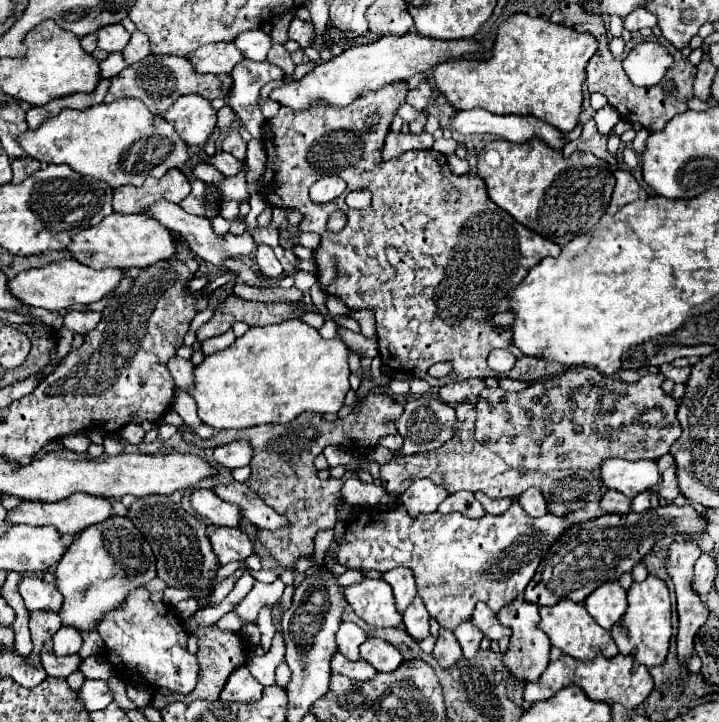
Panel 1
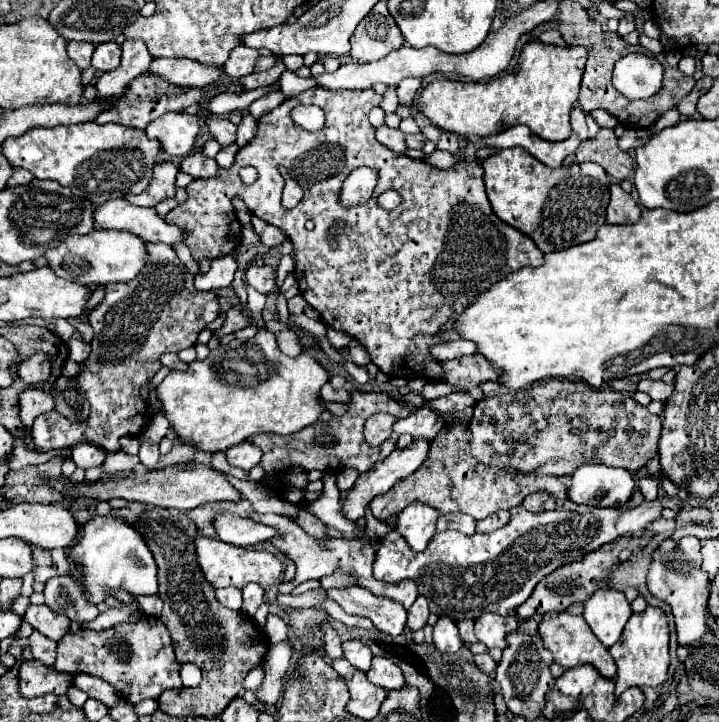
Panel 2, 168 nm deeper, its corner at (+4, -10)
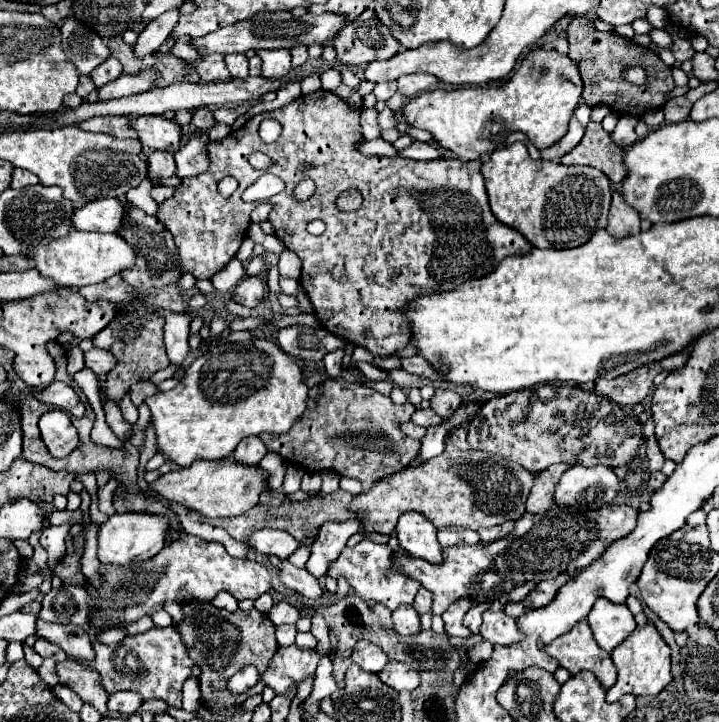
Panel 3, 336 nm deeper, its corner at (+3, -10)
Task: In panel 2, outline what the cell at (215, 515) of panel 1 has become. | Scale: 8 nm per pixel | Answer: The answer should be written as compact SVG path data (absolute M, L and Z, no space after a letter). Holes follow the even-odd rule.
M228 512L218 514L218 520L214 520L214 528L222 542L242 548L254 548L256 544L270 542L278 536L278 530L272 526L264 526L260 522L254 522L252 518L238 518Z

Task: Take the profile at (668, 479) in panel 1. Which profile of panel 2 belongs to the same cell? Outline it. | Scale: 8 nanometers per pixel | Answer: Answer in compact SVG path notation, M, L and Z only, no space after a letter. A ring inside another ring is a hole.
M658 500L642 502L640 506L628 508L626 512L620 512L618 508L580 506L580 510L574 510L574 512L544 510L540 514L534 514L534 512L528 512L524 506L516 506L510 510L512 514L510 524L506 524L504 528L490 534L474 534L474 536L464 536L456 530L448 530L448 532L436 534L424 552L410 550L406 540L394 530L380 542L380 550L374 560L374 578L382 582L400 582L404 578L414 580L418 584L418 592L430 600L430 612L436 616L452 616L456 620L462 620L462 618L476 620L484 612L508 616L514 612L514 608L526 602L534 586L542 578L546 578L546 574L554 572L558 566L578 562L588 552L594 552L600 546L610 544L622 536L644 532L648 522L658 518L660 512L662 512L662 506Z

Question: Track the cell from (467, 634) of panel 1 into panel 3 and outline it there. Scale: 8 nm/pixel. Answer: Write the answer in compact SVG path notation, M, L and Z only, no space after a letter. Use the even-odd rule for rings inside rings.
M477 604L477 606L473 606L473 608L465 614L463 624L465 624L473 634L479 632L479 626L481 626L481 614L483 614L487 608L489 608L487 604Z

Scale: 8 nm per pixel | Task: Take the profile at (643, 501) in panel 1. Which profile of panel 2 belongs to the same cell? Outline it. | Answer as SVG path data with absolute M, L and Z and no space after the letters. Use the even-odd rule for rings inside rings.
M644 476L644 478L638 480L638 486L640 486L640 490L642 490L646 500L656 500L656 496L658 496L658 482L656 482L656 478Z

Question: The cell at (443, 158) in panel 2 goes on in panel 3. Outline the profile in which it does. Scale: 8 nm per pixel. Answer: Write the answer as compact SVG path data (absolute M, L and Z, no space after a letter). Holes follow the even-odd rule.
M413 142L409 148L399 152L405 158L415 158L415 160L437 160L441 158L441 152L437 146L427 144L427 142Z

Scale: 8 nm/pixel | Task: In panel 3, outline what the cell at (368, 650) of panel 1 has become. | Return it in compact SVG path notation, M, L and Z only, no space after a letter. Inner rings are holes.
M389 660L385 664L385 668L377 674L379 680L387 686L391 686L393 690L401 692L401 690L415 690L419 686L419 674L415 674L415 670L411 670L407 664L401 662L393 662Z

